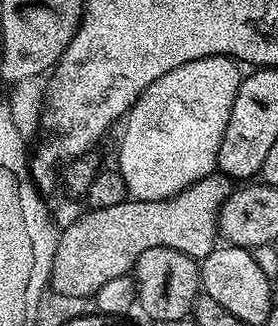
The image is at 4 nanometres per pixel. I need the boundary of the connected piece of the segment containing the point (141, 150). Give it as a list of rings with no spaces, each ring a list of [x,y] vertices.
[[[221,54],[189,60],[189,64],[173,68],[173,72],[165,72],[161,80],[153,80],[153,84],[149,84],[149,88],[145,88],[142,96],[132,104],[122,123],[123,139],[119,142],[117,169],[134,201],[156,202],[171,198],[197,180],[216,173],[221,136],[225,136],[225,124],[229,124],[229,112],[233,112],[233,100],[241,81],[238,68],[232,59]]]

